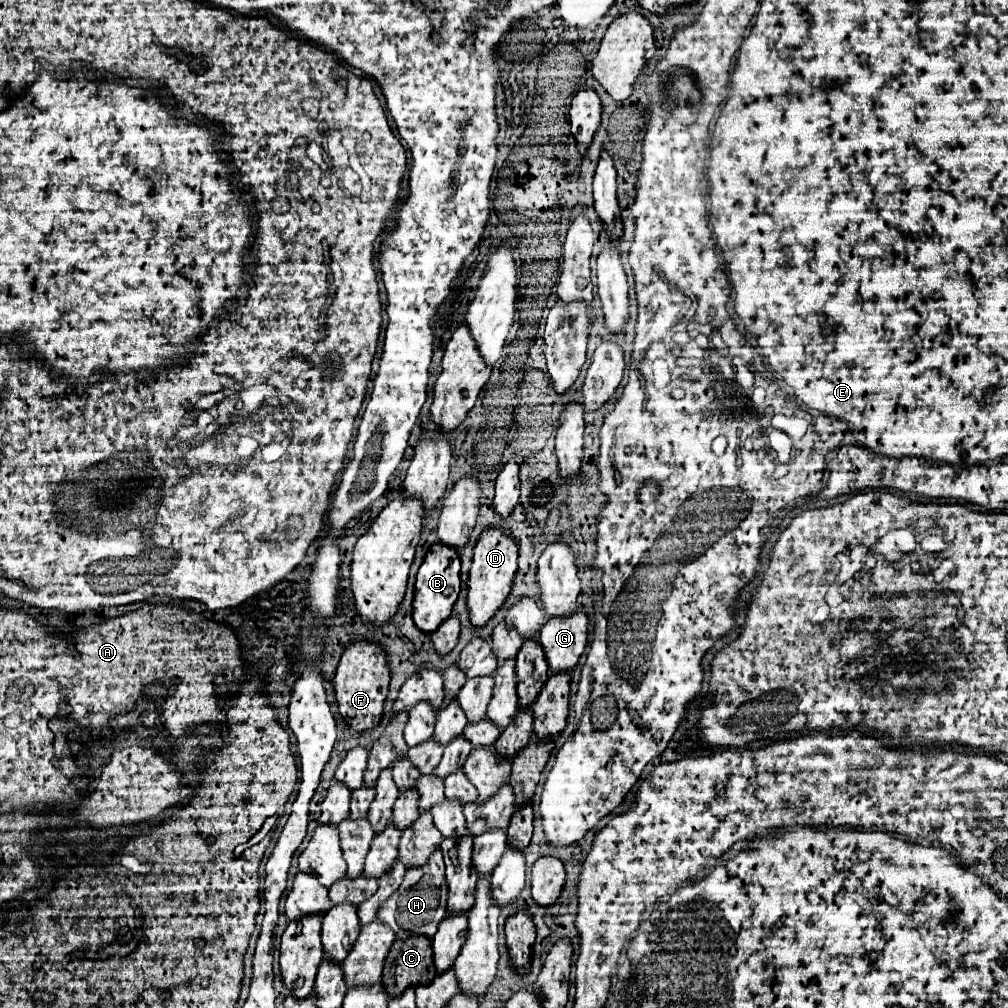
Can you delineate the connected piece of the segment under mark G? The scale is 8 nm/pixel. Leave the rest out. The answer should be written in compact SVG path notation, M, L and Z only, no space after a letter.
M579 606L569 616L555 616L547 620L539 634L539 644L545 650L551 672L571 670L587 644L587 614Z

